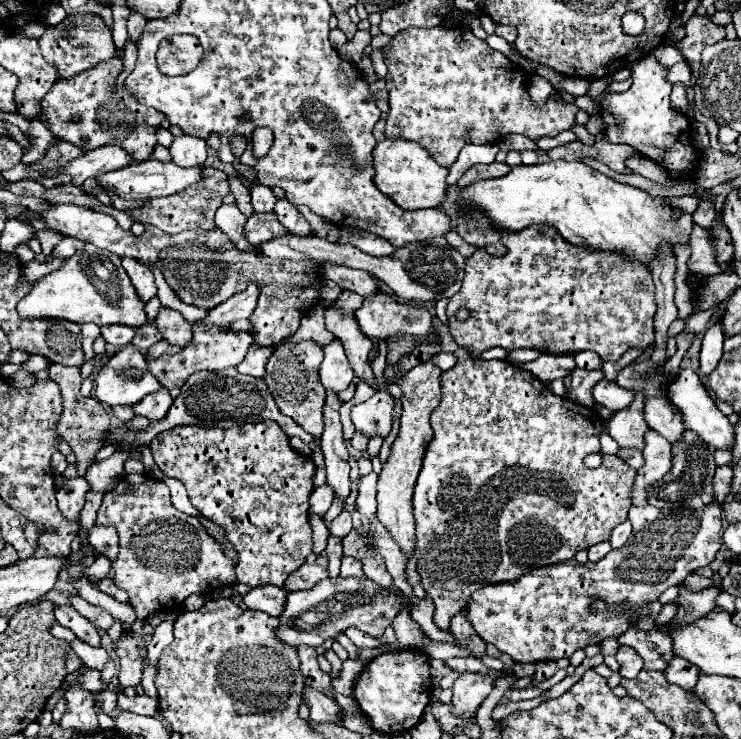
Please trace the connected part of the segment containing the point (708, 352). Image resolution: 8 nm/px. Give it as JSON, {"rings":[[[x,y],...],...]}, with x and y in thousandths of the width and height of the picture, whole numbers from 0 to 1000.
{"rings":[[[966,433],[953,447],[950,460],[947,460],[947,474],[945,474],[945,503],[947,506],[955,509],[969,495],[974,484],[974,463],[977,463],[977,452],[972,444],[972,433]]]}

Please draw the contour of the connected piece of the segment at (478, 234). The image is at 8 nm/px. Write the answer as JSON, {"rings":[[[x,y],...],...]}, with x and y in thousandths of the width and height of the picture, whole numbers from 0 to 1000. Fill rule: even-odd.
{"rings":[[[640,281],[634,290],[618,295],[615,314],[645,338],[629,352],[629,373],[615,398],[615,422],[629,417],[634,419],[634,428],[621,436],[615,425],[605,425],[607,452],[615,465],[629,471],[640,484],[653,474],[675,468],[683,476],[696,471],[723,471],[737,479],[777,479],[799,474],[812,487],[831,490],[845,474],[872,474],[883,463],[885,409],[880,371],[872,360],[845,355],[842,349],[831,349],[831,344],[810,344],[810,338],[777,338],[777,333],[767,333],[756,319],[729,314],[726,306],[713,306],[702,314],[675,311]],[[672,325],[686,336],[680,349],[659,346],[653,338],[659,330]]]}

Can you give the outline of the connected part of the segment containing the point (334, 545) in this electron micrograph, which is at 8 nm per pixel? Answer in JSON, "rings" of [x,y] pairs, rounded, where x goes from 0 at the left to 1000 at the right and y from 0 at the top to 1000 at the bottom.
{"rings":[[[445,725],[443,739],[440,739],[440,755],[443,755],[440,771],[443,771],[445,782],[453,782],[456,771],[459,771],[459,758],[462,758],[462,731],[459,728]]]}

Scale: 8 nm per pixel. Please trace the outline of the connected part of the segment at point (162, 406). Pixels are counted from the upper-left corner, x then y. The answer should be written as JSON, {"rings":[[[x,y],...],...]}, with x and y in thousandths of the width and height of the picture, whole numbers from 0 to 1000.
{"rings":[[[216,525],[211,528],[208,533],[200,533],[194,536],[184,549],[181,549],[181,558],[189,560],[189,563],[197,563],[200,568],[216,568],[221,566],[221,560],[227,558],[227,552],[232,549],[232,536],[224,525]]]}

